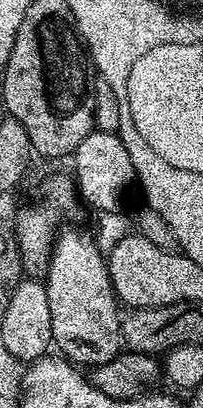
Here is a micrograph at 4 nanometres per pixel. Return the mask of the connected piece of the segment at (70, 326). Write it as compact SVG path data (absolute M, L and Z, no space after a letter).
M63 229L54 239L54 250L50 253L50 269L44 275L44 285L48 292L48 300L52 308L53 345L58 346L57 353L61 357L82 368L93 368L108 364L116 355L123 353L122 318L120 303L114 293L114 285L110 279L110 268L103 251L98 249L93 237L82 230Z

